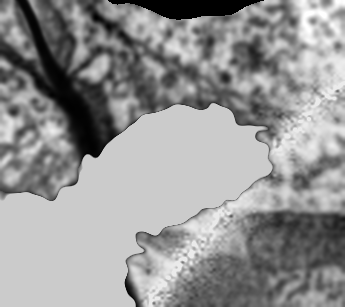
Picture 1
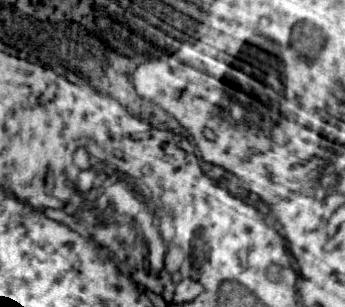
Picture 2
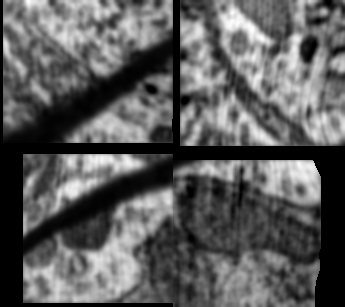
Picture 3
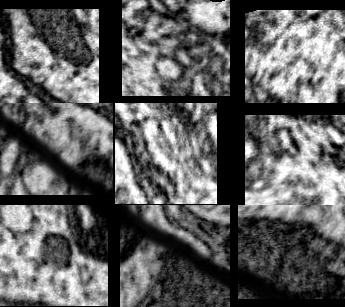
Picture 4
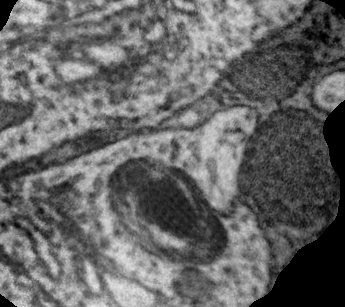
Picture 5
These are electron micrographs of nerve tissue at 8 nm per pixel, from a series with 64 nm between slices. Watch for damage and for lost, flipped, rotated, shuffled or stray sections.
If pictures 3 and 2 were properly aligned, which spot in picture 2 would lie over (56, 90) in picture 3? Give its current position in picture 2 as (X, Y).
(116, 210)

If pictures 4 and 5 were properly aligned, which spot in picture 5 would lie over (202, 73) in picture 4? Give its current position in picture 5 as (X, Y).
(90, 47)

